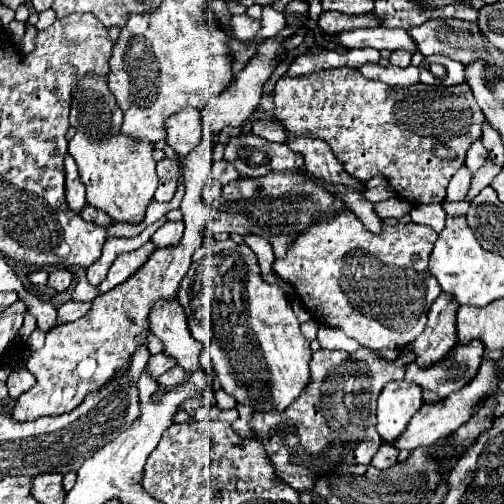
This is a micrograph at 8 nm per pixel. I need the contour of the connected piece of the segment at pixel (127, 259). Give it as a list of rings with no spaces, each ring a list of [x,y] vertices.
[[[148,241],[148,243],[142,245],[140,249],[136,249],[136,251],[132,251],[132,253],[120,255],[120,257],[112,263],[112,267],[110,267],[110,271],[108,271],[108,275],[106,275],[106,279],[96,287],[98,293],[104,295],[104,293],[108,293],[110,289],[114,289],[116,285],[120,285],[122,281],[126,281],[126,277],[130,277],[130,275],[138,269],[138,265],[142,265],[142,263],[148,259],[148,255],[150,255],[152,251],[154,251],[154,245],[150,245],[150,241]]]

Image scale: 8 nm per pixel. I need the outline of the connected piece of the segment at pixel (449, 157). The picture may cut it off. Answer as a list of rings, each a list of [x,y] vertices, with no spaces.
[[[354,67],[324,69],[302,77],[282,77],[274,89],[274,117],[294,135],[312,133],[314,137],[326,139],[350,175],[368,181],[370,177],[382,173],[396,195],[406,199],[410,205],[442,203],[450,177],[464,165],[470,145],[482,137],[484,113],[474,101],[468,83],[448,89],[430,87],[424,83],[402,87],[402,91],[390,89],[392,87],[384,85],[382,81],[364,79]]]

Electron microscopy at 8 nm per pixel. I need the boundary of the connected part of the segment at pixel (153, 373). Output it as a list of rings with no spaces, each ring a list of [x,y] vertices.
[[[158,353],[158,355],[150,355],[150,359],[148,359],[148,365],[146,365],[146,371],[150,373],[150,377],[158,377],[158,375],[162,375],[162,373],[166,373],[170,367],[174,367],[176,365],[176,361],[174,359],[170,359],[170,357],[166,357],[166,355],[162,355],[162,353]]]

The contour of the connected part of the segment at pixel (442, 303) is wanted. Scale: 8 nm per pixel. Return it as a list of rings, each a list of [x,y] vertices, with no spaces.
[[[440,293],[428,313],[428,323],[422,335],[414,341],[416,365],[430,367],[444,359],[448,351],[456,345],[456,311],[458,303],[450,299],[448,293]]]

